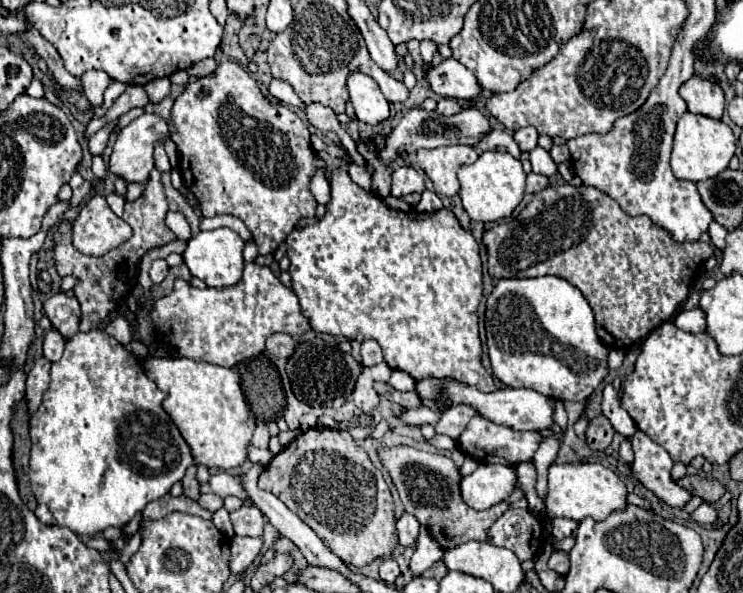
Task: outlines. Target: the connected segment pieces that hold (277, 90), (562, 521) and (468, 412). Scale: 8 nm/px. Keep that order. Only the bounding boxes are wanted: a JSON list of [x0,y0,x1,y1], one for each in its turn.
[[269,78,303,108],[553,518,577,538],[435,396,479,438]]

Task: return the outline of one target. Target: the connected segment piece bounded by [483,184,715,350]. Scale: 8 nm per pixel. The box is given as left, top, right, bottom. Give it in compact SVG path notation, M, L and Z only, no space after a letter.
M563 184L563 186L549 186L537 194L533 194L531 202L521 210L521 214L509 222L501 222L499 226L491 228L485 232L483 236L483 244L487 246L487 254L489 254L489 274L491 278L499 280L499 278L537 278L537 276L559 276L567 282L571 282L575 288L579 288L585 296L585 300L589 302L589 306L593 308L593 314L595 314L595 324L597 324L597 334L601 338L601 342L607 346L607 348L615 348L615 350L629 350L633 344L641 342L645 336L649 336L657 326L661 326L663 322L667 322L679 308L679 304L687 298L689 294L689 286L691 286L691 280L695 276L695 272L715 254L715 248L711 244L705 244L701 240L695 240L695 242L675 242L673 236L657 226L651 218L647 216L629 216L627 212L621 210L621 206L611 198L607 196L605 192L597 190L597 188L591 188L591 186L571 186L571 184Z

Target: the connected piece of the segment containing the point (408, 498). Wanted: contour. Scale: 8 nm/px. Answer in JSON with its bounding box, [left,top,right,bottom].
[377,446,509,550]

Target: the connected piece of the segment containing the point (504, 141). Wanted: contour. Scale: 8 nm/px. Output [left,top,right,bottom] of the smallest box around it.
[475,130,521,158]

